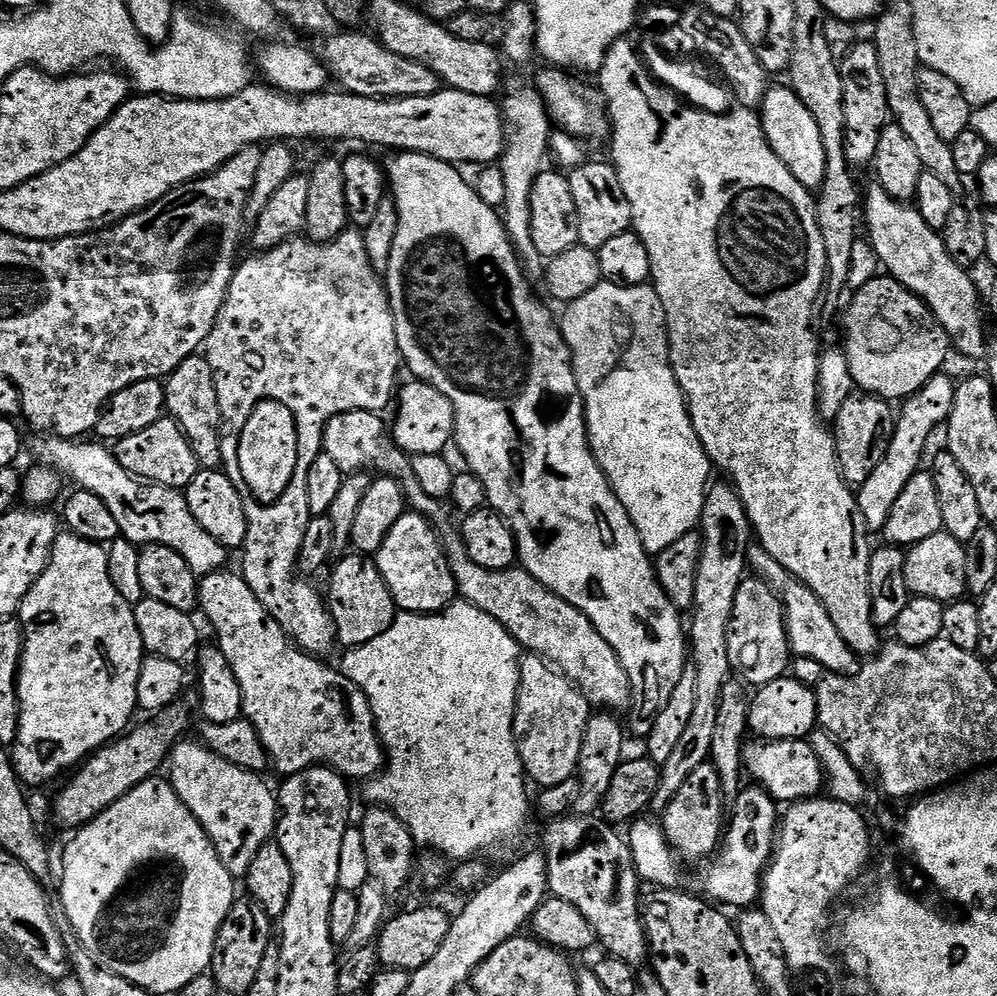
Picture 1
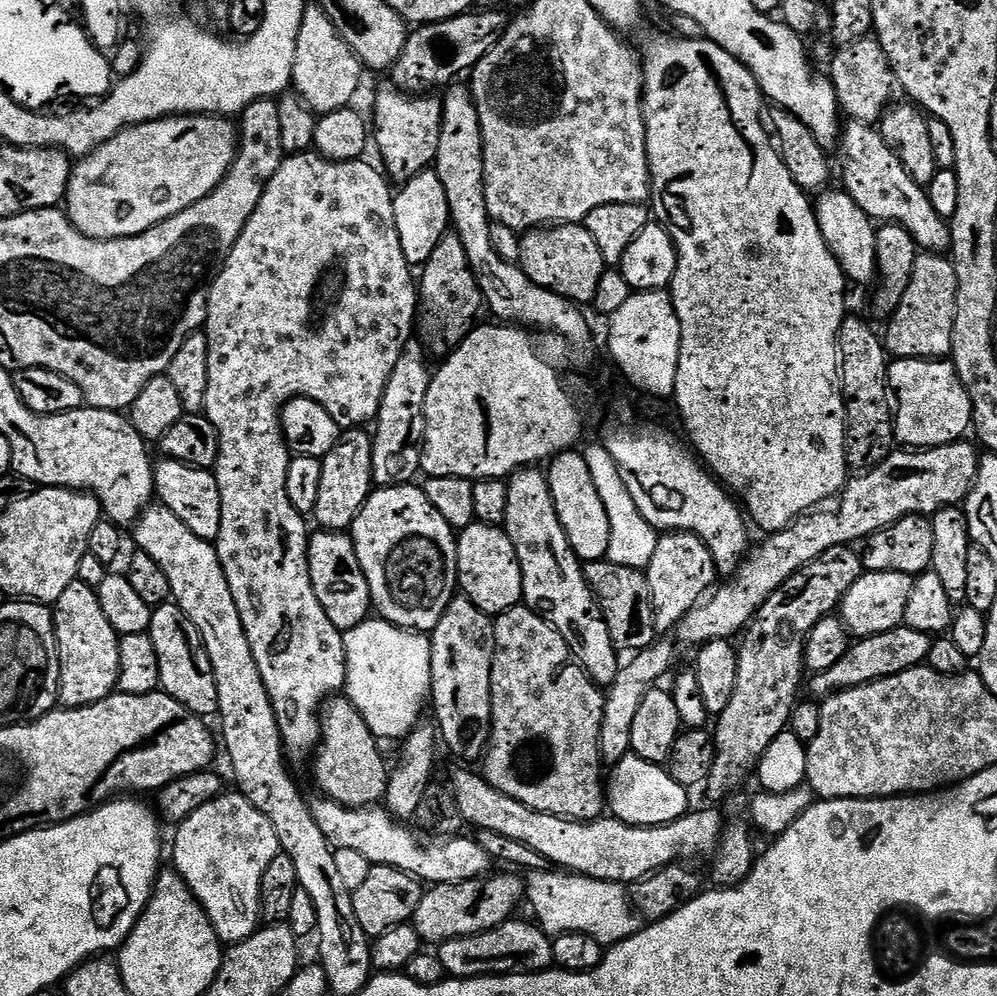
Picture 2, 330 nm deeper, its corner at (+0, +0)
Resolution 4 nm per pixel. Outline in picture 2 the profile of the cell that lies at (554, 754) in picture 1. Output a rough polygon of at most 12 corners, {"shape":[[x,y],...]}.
{"shape":[[527,606],[494,620],[482,775],[601,819],[605,693]]}

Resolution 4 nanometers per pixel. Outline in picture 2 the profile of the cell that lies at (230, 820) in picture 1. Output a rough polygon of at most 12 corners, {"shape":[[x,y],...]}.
{"shape":[[244,796],[194,810],[174,871],[221,945],[262,924],[262,874],[281,855]]}

